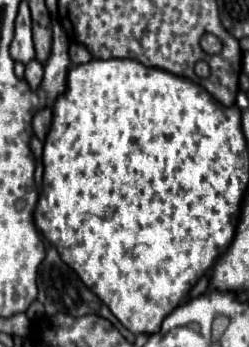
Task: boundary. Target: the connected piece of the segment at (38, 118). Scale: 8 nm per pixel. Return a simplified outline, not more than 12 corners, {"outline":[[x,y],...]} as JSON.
{"outline":[[51,109],[37,111],[31,125],[43,141],[51,127]]}

